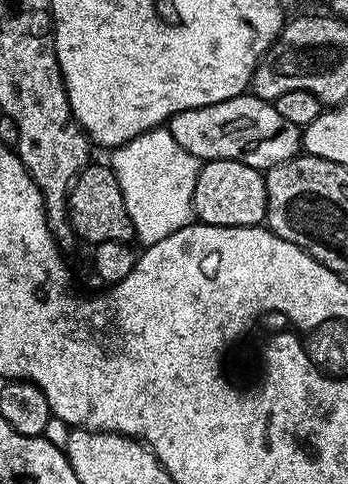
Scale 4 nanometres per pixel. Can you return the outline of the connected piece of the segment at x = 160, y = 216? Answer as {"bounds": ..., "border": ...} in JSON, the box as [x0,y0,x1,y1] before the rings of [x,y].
{"bounds":[111,126,201,247],"border":[[[164,126],[124,143],[112,155],[111,166],[131,217],[136,242],[150,247],[194,222],[193,194],[201,163]]]}

